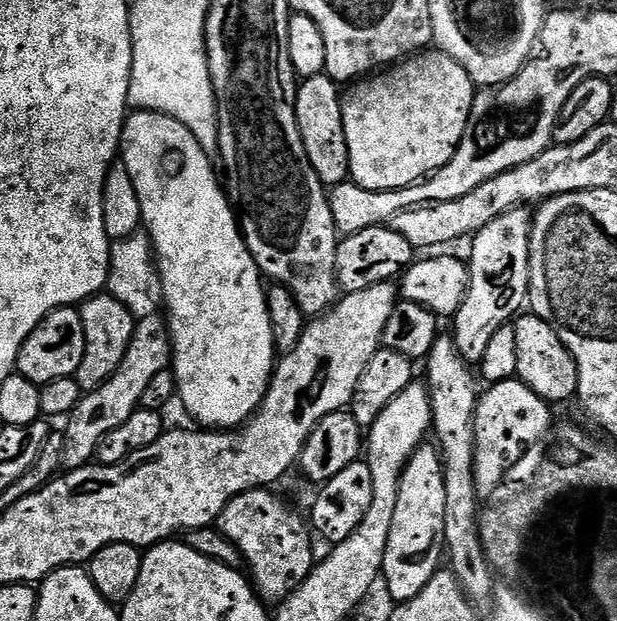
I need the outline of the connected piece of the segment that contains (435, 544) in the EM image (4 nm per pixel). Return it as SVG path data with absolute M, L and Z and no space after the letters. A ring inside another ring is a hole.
M429 446L418 447L403 469L399 501L395 504L395 518L391 521L391 537L387 537L387 553L383 553L383 587L385 583L394 604L409 603L423 593L423 585L435 577L443 563L447 501L445 464L440 450Z

